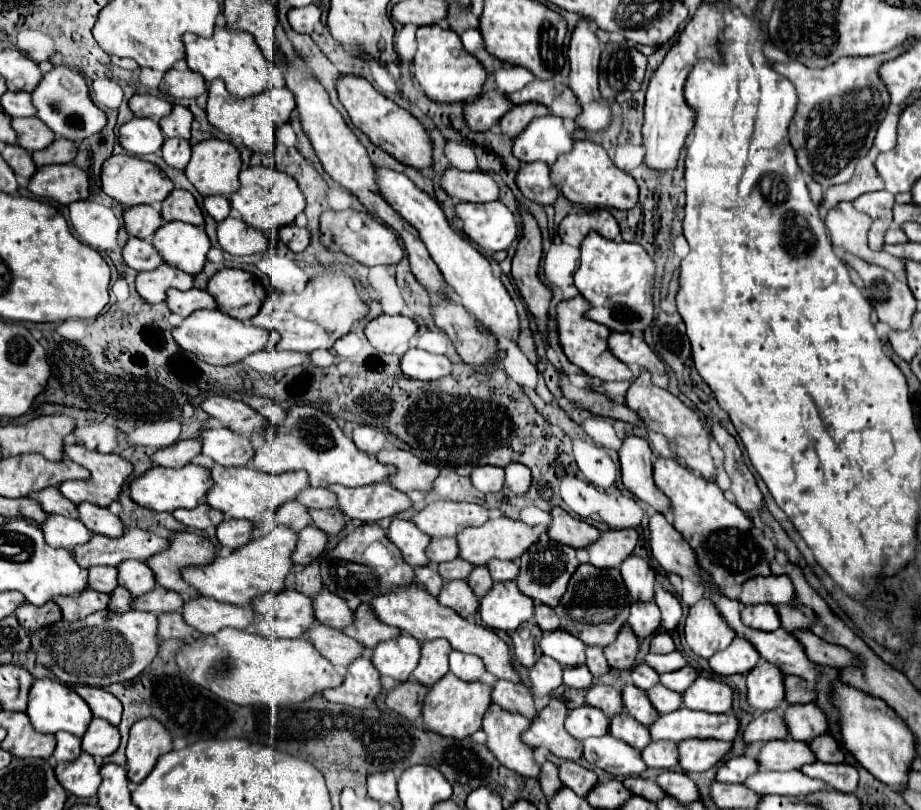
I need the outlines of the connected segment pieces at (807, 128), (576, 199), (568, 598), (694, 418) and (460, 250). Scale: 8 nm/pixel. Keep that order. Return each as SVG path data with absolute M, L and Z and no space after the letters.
M899 49L875 57L843 57L825 69L809 69L799 61L773 65L797 89L799 105L789 127L789 139L799 167L821 187L847 183L857 161L871 149L877 127L889 107L887 89L879 83L877 67L883 59L893 59L897 53Z
M573 141L573 149L567 155L559 155L555 165L551 167L551 179L557 189L571 201L583 207L615 207L621 211L629 211L637 205L639 189L631 175L623 173L609 159L605 149L591 141Z
M589 563L579 565L577 571L571 575L563 599L555 607L555 613L561 619L561 629L579 637L585 645L597 647L609 645L629 615L629 597L623 579L619 575L619 569L617 567L597 569Z
M641 371L641 375L633 381L633 385L627 391L627 401L625 405L629 409L633 409L635 413L639 413L639 417L643 419L643 423L647 423L649 429L665 435L669 439L669 443L673 445L677 457L681 457L687 467L691 467L693 471L697 471L699 475L703 475L705 479L715 479L717 475L717 467L713 461L713 455L709 451L711 445L711 433L703 427L699 415L689 409L679 397L675 397L673 393L669 393L667 389L661 389L657 385L653 385L651 375L647 371Z
M375 167L375 181L377 181L379 193L383 195L383 199L387 199L387 203L419 231L421 241L429 249L431 259L437 263L447 285L453 287L455 293L459 295L461 305L467 311L471 311L475 319L481 321L489 329L489 333L493 333L495 337L505 337L513 341L515 335L519 335L517 309L505 285L493 273L491 263L471 245L469 239L465 239L461 233L455 233L455 229L449 225L439 203L431 195L421 191L407 175L387 169L387 167Z

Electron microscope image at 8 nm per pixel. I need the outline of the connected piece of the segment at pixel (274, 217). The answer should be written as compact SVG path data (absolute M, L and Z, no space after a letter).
M259 165L259 167L247 167L245 171L241 171L239 175L241 187L237 193L233 193L229 197L231 207L239 211L241 219L259 229L259 231L271 231L283 225L289 225L295 221L295 217L305 209L305 197L301 193L301 189L297 187L295 179L283 171Z

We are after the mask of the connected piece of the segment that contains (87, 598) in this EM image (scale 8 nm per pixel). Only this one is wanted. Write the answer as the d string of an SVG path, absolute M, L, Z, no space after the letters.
M87 589L83 593L79 593L77 597L69 597L69 595L59 595L53 599L55 603L59 603L63 619L67 621L75 621L75 619L83 619L95 611L107 609L109 603L109 595Z

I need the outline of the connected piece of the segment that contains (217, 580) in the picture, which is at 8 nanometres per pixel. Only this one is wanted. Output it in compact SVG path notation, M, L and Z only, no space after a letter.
M277 525L267 535L251 539L243 547L235 549L227 557L215 557L213 563L203 567L185 567L181 577L203 597L211 597L221 603L231 605L249 605L261 593L277 593L285 587L285 577L291 571L291 551L295 547L297 533L289 527Z

